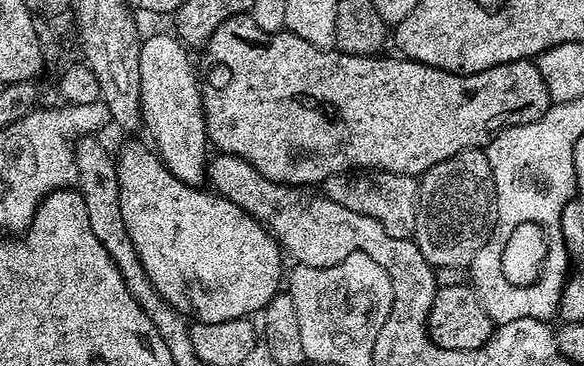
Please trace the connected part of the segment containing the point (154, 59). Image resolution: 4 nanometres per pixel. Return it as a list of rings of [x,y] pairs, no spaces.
[[[174,34],[168,35],[151,35],[142,40],[139,45],[139,84],[141,85],[141,101],[139,102],[139,114],[141,116],[141,127],[145,132],[147,130],[146,138],[153,144],[153,150],[163,163],[169,169],[169,173],[173,173],[173,177],[177,177],[185,185],[190,187],[199,187],[205,179],[205,159],[203,163],[203,154],[209,151],[209,140],[207,138],[207,126],[205,125],[205,117],[203,116],[203,92],[201,90],[201,79],[197,74],[197,67],[191,64],[188,48],[180,43]]]

